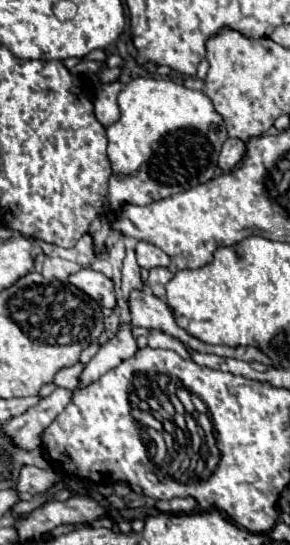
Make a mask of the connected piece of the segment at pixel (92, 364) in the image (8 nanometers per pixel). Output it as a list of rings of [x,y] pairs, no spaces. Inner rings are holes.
[[[122,324],[115,337],[109,339],[107,343],[103,343],[99,347],[99,351],[95,353],[95,357],[89,361],[89,365],[83,369],[77,389],[83,389],[83,387],[91,385],[105,371],[113,369],[115,365],[119,365],[125,359],[131,359],[137,351],[139,351],[139,347],[137,347],[137,343],[133,339],[132,326],[130,324]]]

